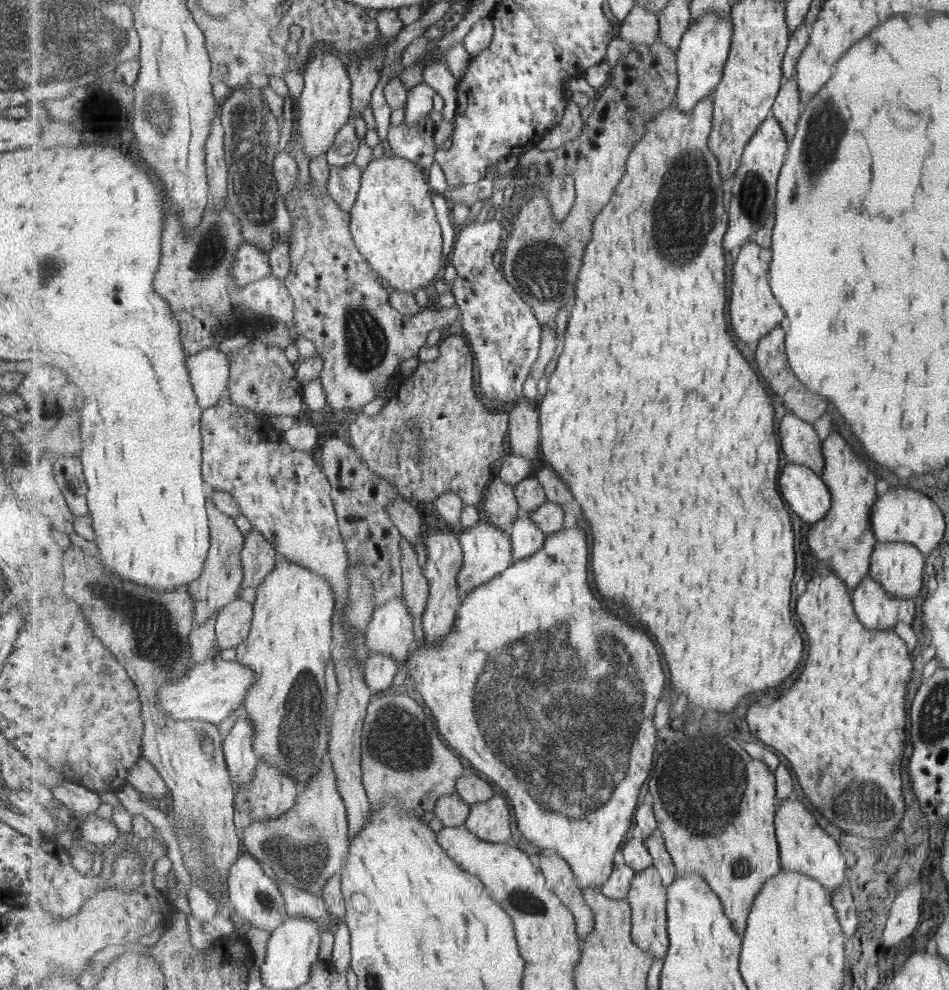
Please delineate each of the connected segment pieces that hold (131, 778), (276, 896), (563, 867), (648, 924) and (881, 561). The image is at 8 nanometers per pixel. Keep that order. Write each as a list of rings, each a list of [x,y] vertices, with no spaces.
[[[144,756],[139,758],[133,768],[129,768],[127,782],[141,794],[153,799],[163,800],[170,791],[157,767]]]
[[[244,849],[241,850],[240,859],[231,867],[228,886],[230,904],[244,921],[251,923],[251,927],[272,934],[289,918],[287,904],[279,885],[265,874],[259,860]]]
[[[539,853],[535,859],[544,872],[549,886],[553,886],[556,895],[576,917],[576,930],[579,937],[582,939],[594,932],[596,924],[594,913],[585,901],[571,865],[555,854]]]
[[[651,865],[635,873],[627,900],[632,906],[632,938],[641,948],[652,952],[655,960],[665,959],[669,952],[668,934],[668,887],[664,884],[659,870]]]
[[[876,542],[870,576],[877,581],[877,584],[883,586],[889,596],[896,597],[897,600],[917,598],[922,596],[921,588],[925,588],[925,581],[927,580],[925,560],[929,560],[929,556],[919,552],[918,548],[913,544],[905,542]]]

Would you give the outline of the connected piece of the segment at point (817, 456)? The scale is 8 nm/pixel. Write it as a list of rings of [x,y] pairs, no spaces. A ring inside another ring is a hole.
[[[788,412],[781,420],[779,436],[787,461],[812,468],[823,477],[826,463],[823,440],[819,440],[811,423]]]

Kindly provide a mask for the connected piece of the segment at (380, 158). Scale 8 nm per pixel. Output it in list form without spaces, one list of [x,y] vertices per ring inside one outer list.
[[[394,151],[389,158],[376,152],[362,174],[360,192],[351,210],[353,238],[380,280],[399,292],[429,288],[448,261],[443,255],[443,234],[431,192],[427,171]]]

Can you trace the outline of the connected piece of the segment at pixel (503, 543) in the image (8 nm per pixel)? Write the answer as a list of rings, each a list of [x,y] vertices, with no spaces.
[[[481,517],[477,524],[466,528],[460,534],[463,563],[459,573],[459,590],[461,599],[465,599],[475,588],[491,582],[512,567],[513,542],[509,532],[497,528],[486,517]]]

